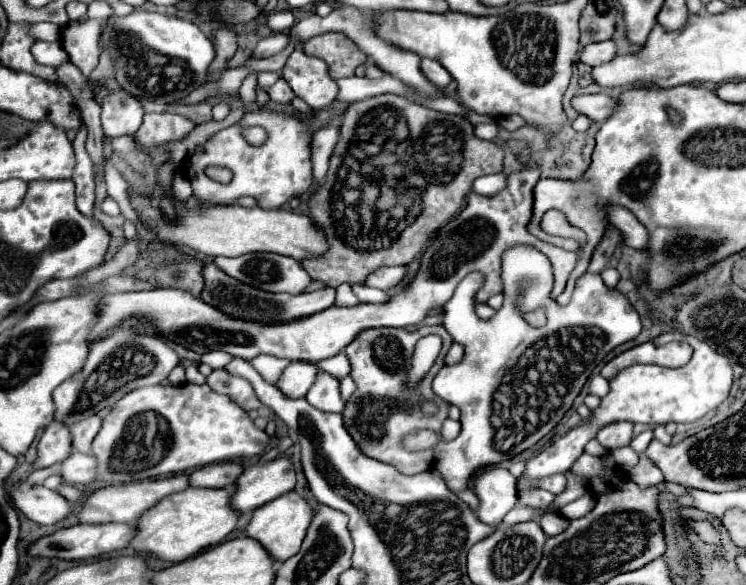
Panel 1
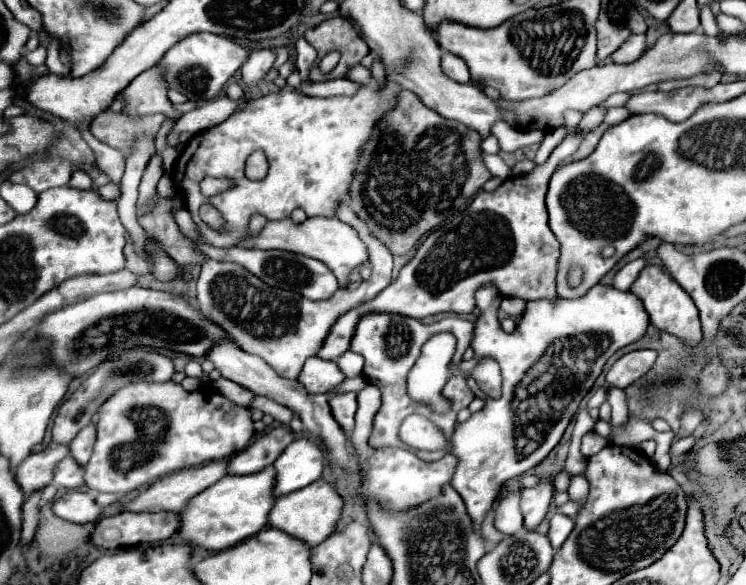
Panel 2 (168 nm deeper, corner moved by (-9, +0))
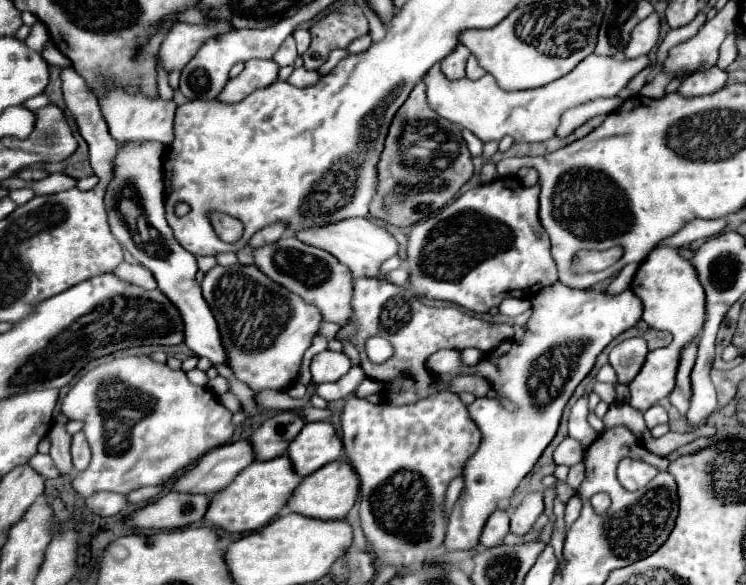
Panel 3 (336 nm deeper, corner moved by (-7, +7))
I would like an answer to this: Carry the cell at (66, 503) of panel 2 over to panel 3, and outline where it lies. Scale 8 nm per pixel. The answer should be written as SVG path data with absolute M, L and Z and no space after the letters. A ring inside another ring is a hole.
M95 492L85 500L85 506L99 514L99 516L113 516L117 514L123 506L127 504L123 494L113 494L113 492Z

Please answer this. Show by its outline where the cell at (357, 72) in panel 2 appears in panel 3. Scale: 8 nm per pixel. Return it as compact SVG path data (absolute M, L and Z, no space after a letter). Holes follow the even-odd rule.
M335 50L335 52L331 52L331 54L329 54L329 60L327 60L317 72L319 72L319 74L329 74L329 72L331 72L343 58L347 58L347 56L349 56L347 50Z

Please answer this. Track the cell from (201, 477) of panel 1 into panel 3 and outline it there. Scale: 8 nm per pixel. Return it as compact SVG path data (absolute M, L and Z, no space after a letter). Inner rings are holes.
M279 412L267 418L249 438L257 460L273 460L283 456L289 442L301 432L305 420L297 412Z

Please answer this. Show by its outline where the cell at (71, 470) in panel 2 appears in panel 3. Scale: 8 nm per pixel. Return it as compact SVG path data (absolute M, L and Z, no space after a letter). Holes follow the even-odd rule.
M35 454L35 456L29 460L29 464L31 464L41 476L45 476L45 478L59 478L59 476L61 476L61 472L57 470L57 466L53 464L53 460L51 460L49 454Z

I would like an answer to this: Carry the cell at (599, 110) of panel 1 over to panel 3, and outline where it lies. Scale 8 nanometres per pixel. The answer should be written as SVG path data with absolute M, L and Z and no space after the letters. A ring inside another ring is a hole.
M711 68L707 72L697 72L687 76L681 86L677 88L679 96L685 98L693 98L693 96L705 96L705 94L713 94L717 90L721 90L727 84L729 74L721 68Z

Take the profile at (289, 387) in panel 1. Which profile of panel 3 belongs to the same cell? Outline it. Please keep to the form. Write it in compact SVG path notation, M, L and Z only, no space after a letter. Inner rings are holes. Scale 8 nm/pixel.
M325 350L311 360L311 380L313 384L337 382L351 368L351 360L343 352Z

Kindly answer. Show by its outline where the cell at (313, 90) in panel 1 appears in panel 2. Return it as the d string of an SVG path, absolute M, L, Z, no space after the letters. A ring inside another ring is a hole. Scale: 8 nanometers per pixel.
M303 37L295 41L295 51L297 51L297 69L301 73L301 81L309 81L307 75L309 75L313 61L317 59L317 51Z

